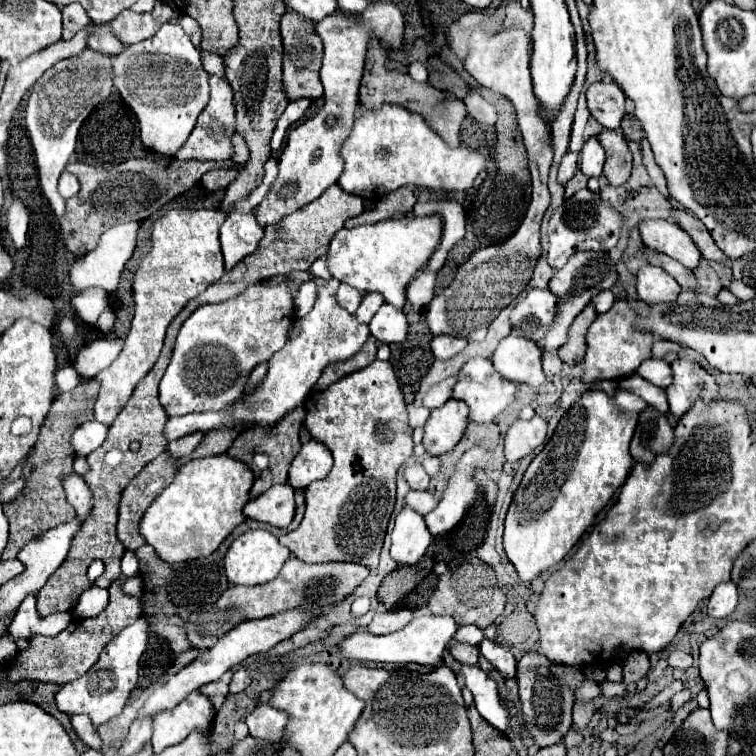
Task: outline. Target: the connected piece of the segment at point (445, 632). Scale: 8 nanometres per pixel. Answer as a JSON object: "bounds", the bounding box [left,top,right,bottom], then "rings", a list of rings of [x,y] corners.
{"bounds":[339,615,459,667],"rings":[[[419,615],[409,625],[405,625],[401,631],[395,631],[391,635],[371,635],[367,631],[353,633],[351,637],[343,639],[339,649],[345,657],[357,659],[357,661],[373,661],[373,663],[417,663],[433,667],[439,663],[441,653],[453,639],[459,625],[451,615]]]}

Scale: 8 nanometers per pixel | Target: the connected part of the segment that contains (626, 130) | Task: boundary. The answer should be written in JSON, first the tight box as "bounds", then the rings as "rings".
{"bounds":[621,115,643,141],"rings":[[[625,115],[623,121],[621,121],[621,131],[625,135],[625,139],[631,139],[631,141],[639,141],[643,131],[641,131],[641,125],[639,125],[639,119],[635,115]]]}

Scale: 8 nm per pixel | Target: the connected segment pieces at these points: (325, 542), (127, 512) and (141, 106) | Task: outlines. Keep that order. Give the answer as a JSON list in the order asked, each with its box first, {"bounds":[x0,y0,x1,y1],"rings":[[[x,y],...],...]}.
[{"bounds":[279,359,413,569],"rings":[[[375,359],[365,369],[335,381],[325,391],[311,393],[303,407],[307,411],[307,431],[333,453],[335,463],[323,481],[315,481],[305,489],[305,517],[293,533],[279,537],[279,541],[305,563],[355,561],[373,569],[379,563],[379,551],[395,505],[397,469],[413,455],[411,431],[407,431],[407,409],[393,367],[389,361]]]},{"bounds":[117,453,175,551],"rings":[[[161,453],[157,459],[147,463],[123,489],[121,493],[121,503],[119,503],[119,521],[117,521],[117,539],[123,543],[127,551],[135,551],[141,545],[145,545],[145,539],[139,535],[139,521],[145,513],[145,509],[151,505],[151,501],[171,483],[175,477],[175,457]]]},{"bounds":[113,23,207,157],"rings":[[[165,23],[153,37],[123,47],[113,59],[113,73],[115,89],[137,115],[143,145],[173,157],[207,103],[207,71],[201,65],[199,49],[179,25]]]}]

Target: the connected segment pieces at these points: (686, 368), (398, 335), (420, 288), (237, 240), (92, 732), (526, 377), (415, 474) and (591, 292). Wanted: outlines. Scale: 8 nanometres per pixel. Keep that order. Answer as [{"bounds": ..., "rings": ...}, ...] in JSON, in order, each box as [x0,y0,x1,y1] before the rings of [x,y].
[{"bounds":[665,359,719,419],"rings":[[[677,359],[673,365],[673,383],[665,389],[669,411],[681,419],[701,399],[705,403],[719,401],[719,385],[715,377],[695,361]]]},{"bounds":[369,303,407,343],"rings":[[[383,303],[369,323],[371,335],[381,343],[401,343],[407,337],[405,313]]]},{"bounds":[407,271,437,307],"rings":[[[425,271],[423,275],[417,275],[407,287],[407,301],[415,307],[425,307],[433,299],[435,279],[437,279],[437,273],[429,273],[429,271]]]},{"bounds":[221,213,263,269],"rings":[[[229,213],[221,225],[221,249],[225,257],[225,267],[231,269],[237,261],[251,255],[263,237],[263,227],[255,223],[253,213]]]},{"bounds":[71,715,101,749],"rings":[[[71,715],[71,725],[73,725],[77,737],[87,747],[93,747],[93,749],[99,749],[101,747],[101,739],[97,735],[97,729],[93,727],[93,723],[91,723],[91,719],[87,715]]]},{"bounds":[491,335,543,385],"rings":[[[507,335],[495,349],[491,361],[495,371],[513,383],[531,385],[537,379],[535,375],[543,373],[539,347],[519,335]]]},{"bounds":[403,463,429,491],"rings":[[[409,463],[403,471],[403,477],[409,483],[409,487],[415,491],[423,491],[429,485],[429,475],[425,473],[425,469],[419,463]]]},{"bounds":[541,251,617,351],"rings":[[[583,251],[583,253],[577,253],[569,259],[569,263],[565,267],[561,267],[559,271],[555,271],[553,279],[549,281],[549,291],[557,297],[557,315],[555,315],[555,321],[551,325],[551,329],[547,331],[545,339],[543,339],[543,345],[541,345],[541,351],[553,351],[553,349],[559,349],[561,345],[567,343],[567,331],[573,323],[573,319],[583,311],[583,307],[603,289],[611,289],[617,281],[617,271],[615,267],[611,267],[611,259],[607,257],[607,253],[593,253],[593,251]]]}]

